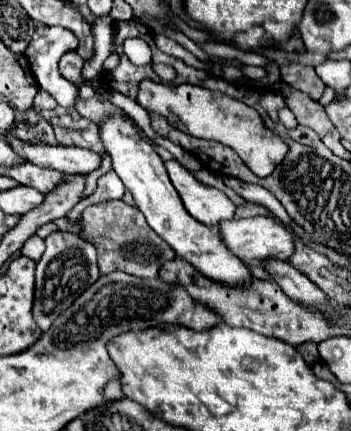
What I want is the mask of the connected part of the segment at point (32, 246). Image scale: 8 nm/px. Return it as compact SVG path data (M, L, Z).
M34 234L34 236L30 236L30 238L24 242L24 246L22 246L20 252L22 252L22 256L28 256L28 258L38 260L40 254L44 252L44 240Z

